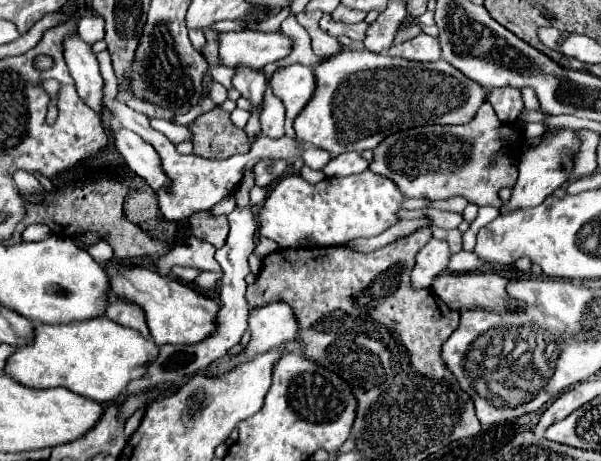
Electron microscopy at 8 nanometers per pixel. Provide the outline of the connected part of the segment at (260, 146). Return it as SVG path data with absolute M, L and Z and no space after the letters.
M103 50L97 54L97 60L99 60L99 66L101 66L101 74L105 78L105 98L107 98L107 108L113 116L113 120L121 126L121 128L127 128L135 134L139 134L145 142L149 142L157 152L159 156L163 158L163 170L167 170L167 176L171 178L171 186L167 190L159 190L157 198L159 198L159 208L161 208L161 214L165 216L165 220L187 220L191 214L195 212L203 212L203 210L209 210L211 206L215 206L219 200L223 200L225 196L233 194L233 190L237 188L239 184L239 178L243 176L245 170L251 170L259 160L263 158L291 158L291 154L299 156L303 152L301 148L301 142L299 140L291 140L287 136L279 138L279 140L271 140L267 136L259 136L257 142L253 142L251 150L243 156L231 156L227 160L205 160L201 156L195 156L195 154L189 154L189 156L183 156L175 150L175 146L161 134L157 132L155 128L151 128L149 124L149 118L145 114L139 114L131 108L127 108L127 104L123 102L117 102L113 98L113 86L117 86L117 78L113 74L113 68L111 68L111 54L109 50Z

